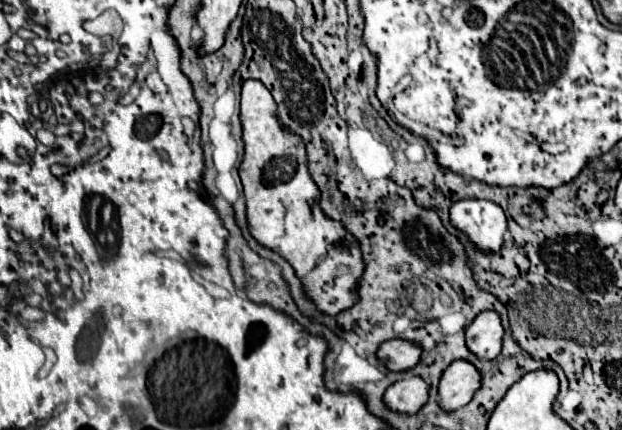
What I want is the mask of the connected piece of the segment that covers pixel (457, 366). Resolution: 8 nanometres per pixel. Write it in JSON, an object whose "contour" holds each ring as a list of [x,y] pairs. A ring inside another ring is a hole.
{"contour":[[[455,361],[441,375],[437,403],[443,411],[455,411],[471,401],[479,385],[481,385],[479,371],[467,361]]]}

